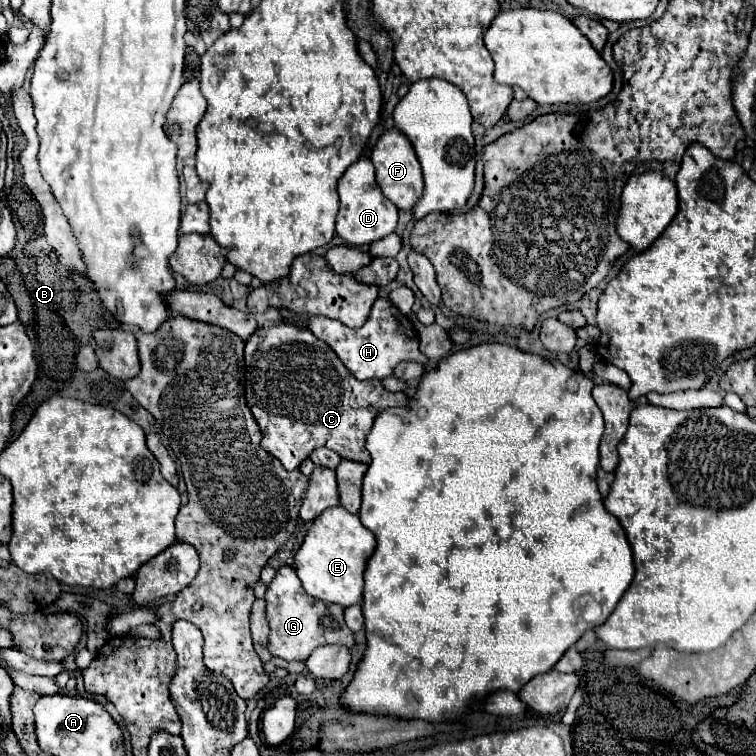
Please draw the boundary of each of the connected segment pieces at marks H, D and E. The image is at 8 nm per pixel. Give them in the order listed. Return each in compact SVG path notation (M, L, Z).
M379 297L373 307L367 323L359 329L351 329L343 325L341 321L321 317L321 315L295 315L289 311L279 311L283 321L293 321L303 327L307 327L317 339L323 339L329 347L335 349L337 357L343 361L343 365L361 381L365 379L383 379L389 377L397 363L401 361L417 361L421 365L427 365L427 357L419 351L419 337L417 331L407 315L403 315L387 297Z
M361 157L357 163L353 163L345 171L345 175L339 181L337 193L341 199L341 207L339 207L339 215L337 215L337 235L343 241L347 241L349 245L363 247L363 245L379 241L395 231L399 209L381 193L377 181L375 181L373 163L369 159Z
M341 505L325 509L311 525L301 549L295 555L295 571L303 589L325 603L337 603L341 607L361 605L363 601L363 571L369 557L377 547L375 535L365 529L359 515L349 513Z

